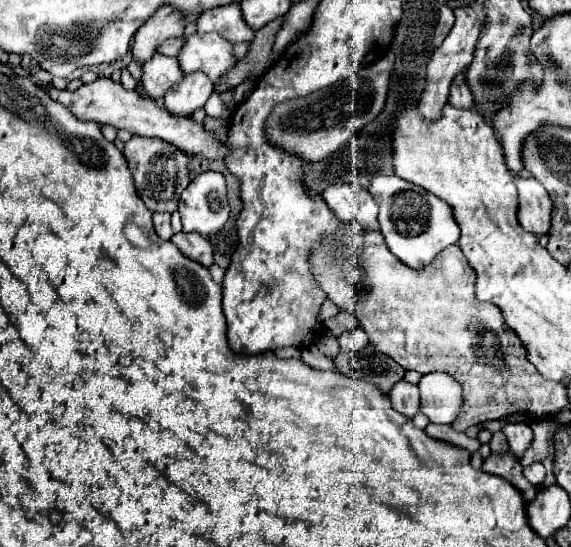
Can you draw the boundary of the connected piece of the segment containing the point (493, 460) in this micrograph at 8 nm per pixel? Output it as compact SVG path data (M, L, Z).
M490 454L484 460L482 470L488 474L494 474L494 476L500 476L500 478L508 480L510 484L514 484L514 488L518 488L522 492L527 503L532 501L534 494L538 493L533 484L526 482L526 478L522 476L522 464L512 454Z

